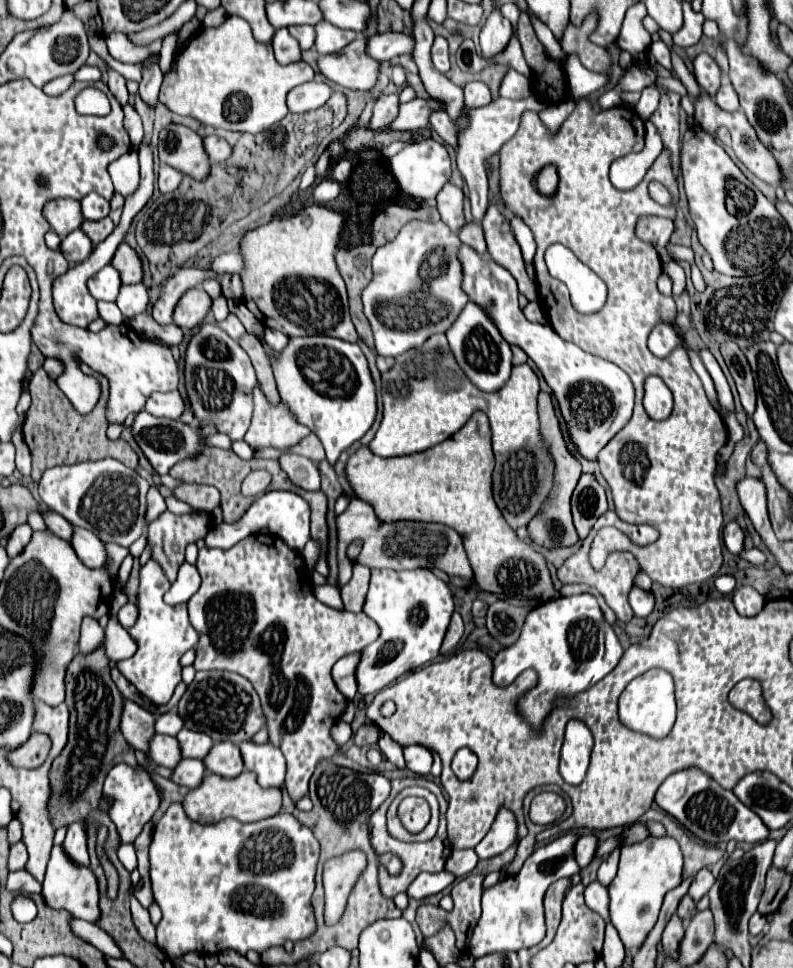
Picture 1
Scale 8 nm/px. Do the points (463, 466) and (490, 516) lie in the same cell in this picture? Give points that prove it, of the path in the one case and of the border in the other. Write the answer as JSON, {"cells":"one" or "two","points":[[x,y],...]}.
{"cells":"one","points":[[477,504]]}

